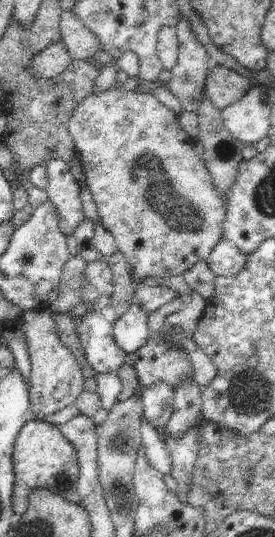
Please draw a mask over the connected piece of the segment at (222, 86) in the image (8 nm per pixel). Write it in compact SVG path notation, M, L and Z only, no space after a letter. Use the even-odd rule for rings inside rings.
M211 65L205 77L204 94L222 111L253 86L253 79L241 76L223 65Z

